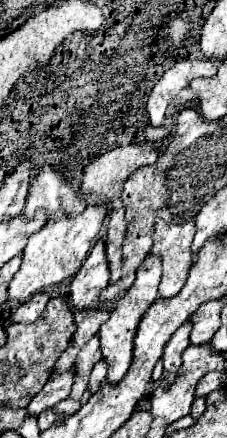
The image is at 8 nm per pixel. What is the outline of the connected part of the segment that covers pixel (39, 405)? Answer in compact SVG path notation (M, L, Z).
M76 367L68 369L66 373L52 373L50 381L44 385L44 389L30 401L28 413L30 415L40 415L44 409L54 407L58 401L68 399L72 385L76 381Z

